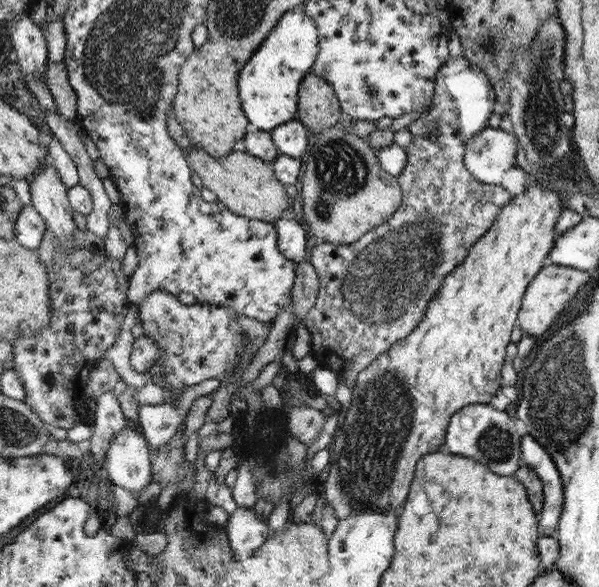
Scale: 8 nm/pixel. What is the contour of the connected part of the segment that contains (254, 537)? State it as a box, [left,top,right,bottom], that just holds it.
[224,507,270,561]

